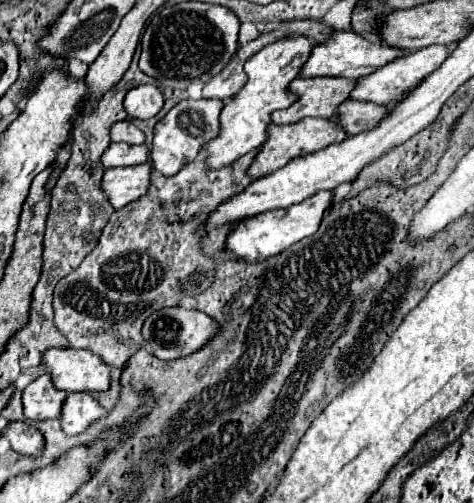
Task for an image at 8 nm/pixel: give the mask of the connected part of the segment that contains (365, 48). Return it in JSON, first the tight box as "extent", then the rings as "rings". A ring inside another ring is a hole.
{"extent":[300,32,408,78],"rings":[[[334,32],[326,44],[318,44],[314,46],[308,62],[304,64],[304,68],[300,70],[302,78],[316,78],[316,76],[342,76],[342,78],[364,78],[372,72],[376,72],[378,68],[382,68],[384,64],[390,64],[392,60],[406,56],[408,50],[400,50],[400,48],[392,48],[386,46],[382,42],[370,42],[364,36],[356,34],[356,32]]]}

